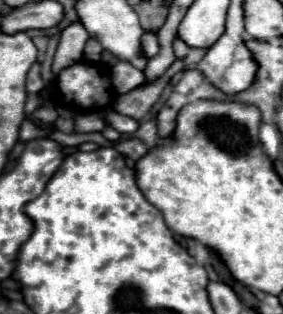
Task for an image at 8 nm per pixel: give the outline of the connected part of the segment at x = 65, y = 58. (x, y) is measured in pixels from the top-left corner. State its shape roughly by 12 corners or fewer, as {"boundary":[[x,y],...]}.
{"boundary":[[82,23],[68,25],[60,35],[54,73],[80,63],[90,35]]}

